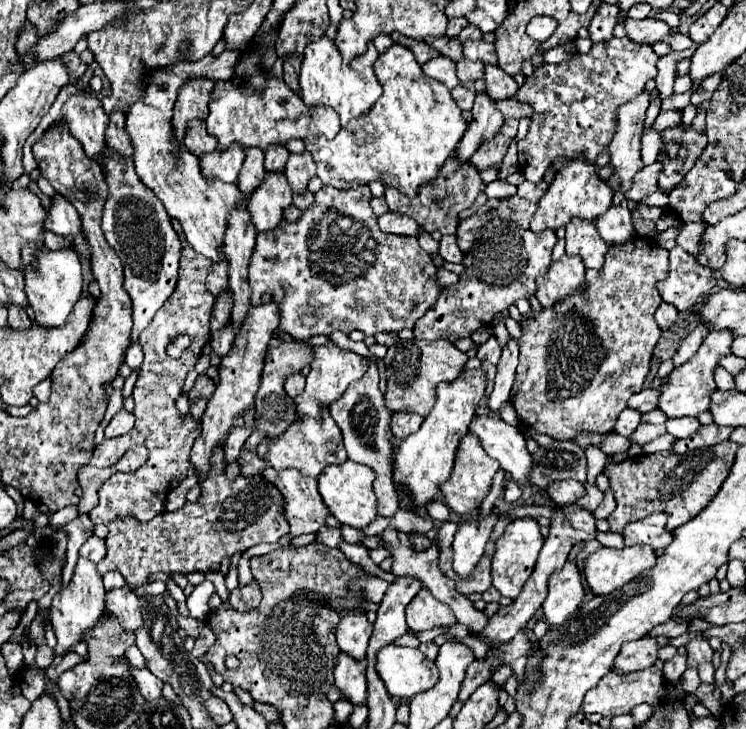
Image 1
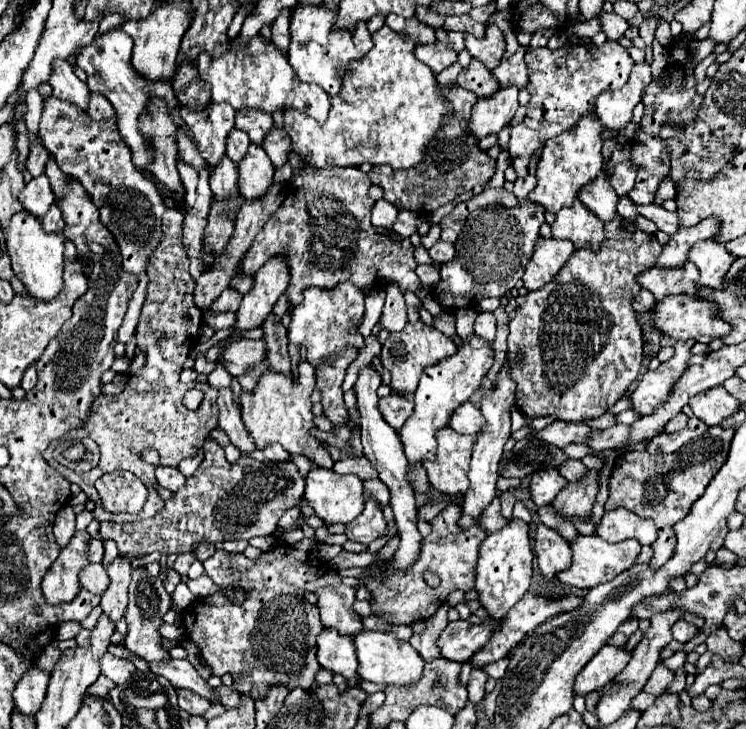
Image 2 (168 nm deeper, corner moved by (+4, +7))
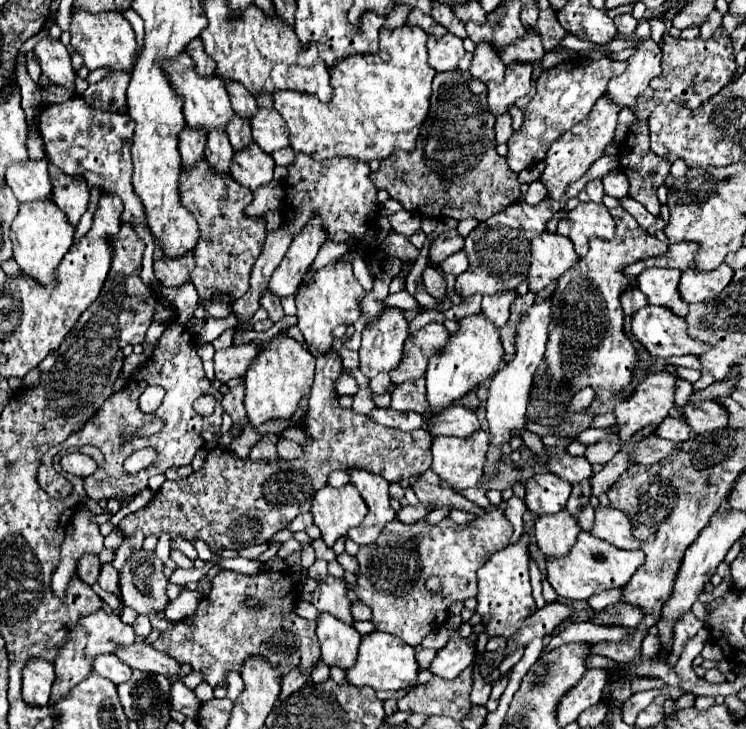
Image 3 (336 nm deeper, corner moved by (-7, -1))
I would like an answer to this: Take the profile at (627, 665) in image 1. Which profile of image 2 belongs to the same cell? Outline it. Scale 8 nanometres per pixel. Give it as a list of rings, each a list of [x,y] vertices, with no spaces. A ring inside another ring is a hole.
[[[604,645],[600,653],[580,671],[576,677],[576,695],[586,695],[590,691],[596,691],[604,687],[606,683],[614,681],[616,675],[624,671],[632,657],[632,651],[624,647],[614,647],[614,645]]]

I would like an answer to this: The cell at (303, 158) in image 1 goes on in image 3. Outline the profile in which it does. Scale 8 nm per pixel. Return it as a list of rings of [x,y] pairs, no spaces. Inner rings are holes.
[[[257,109],[257,113],[251,117],[251,131],[253,141],[265,153],[273,153],[289,145],[287,125],[283,123],[283,117],[275,109]]]

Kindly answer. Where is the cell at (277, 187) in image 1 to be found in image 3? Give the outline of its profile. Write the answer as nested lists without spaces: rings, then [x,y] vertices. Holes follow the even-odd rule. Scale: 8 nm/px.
[[[251,143],[243,151],[233,153],[229,171],[237,183],[243,183],[251,191],[255,191],[257,187],[261,187],[273,179],[273,167],[275,167],[275,163],[273,163],[271,155],[265,153],[263,149],[255,147],[255,143]]]

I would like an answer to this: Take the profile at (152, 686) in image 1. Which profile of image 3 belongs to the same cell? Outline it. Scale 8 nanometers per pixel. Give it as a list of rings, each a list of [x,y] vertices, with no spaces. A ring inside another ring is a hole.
[[[99,655],[93,661],[93,669],[103,675],[105,679],[113,681],[115,685],[127,681],[131,677],[131,667],[127,667],[123,661],[119,661],[115,655]]]

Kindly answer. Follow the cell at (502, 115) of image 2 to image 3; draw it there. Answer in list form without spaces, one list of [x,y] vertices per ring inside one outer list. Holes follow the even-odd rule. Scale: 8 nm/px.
[[[513,63],[507,65],[503,83],[487,83],[489,107],[495,117],[507,113],[507,105],[515,103],[519,97],[529,93],[531,89],[531,65],[529,63]]]

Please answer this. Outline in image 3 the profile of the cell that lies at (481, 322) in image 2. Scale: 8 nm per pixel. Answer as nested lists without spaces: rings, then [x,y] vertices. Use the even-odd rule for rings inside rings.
[[[503,291],[499,295],[485,295],[481,303],[481,311],[497,325],[503,327],[509,319],[509,305],[515,299],[515,291]]]

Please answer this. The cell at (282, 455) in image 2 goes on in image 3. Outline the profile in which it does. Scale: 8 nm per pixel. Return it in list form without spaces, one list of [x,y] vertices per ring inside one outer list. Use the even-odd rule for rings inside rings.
[[[267,435],[267,437],[261,437],[253,447],[251,447],[251,453],[249,453],[249,459],[255,459],[255,461],[271,461],[277,455],[277,449],[275,449],[275,443],[277,443],[277,437],[275,435]]]

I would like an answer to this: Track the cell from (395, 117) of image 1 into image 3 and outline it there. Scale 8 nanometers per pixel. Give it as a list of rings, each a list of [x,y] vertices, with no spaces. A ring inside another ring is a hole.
[[[383,27],[375,55],[351,55],[333,65],[329,73],[333,87],[329,103],[321,103],[313,93],[273,93],[273,109],[289,127],[293,151],[301,151],[315,161],[333,157],[381,161],[395,147],[405,151],[415,147],[419,127],[429,111],[431,81],[435,77],[435,69],[427,63],[427,33],[421,27]]]

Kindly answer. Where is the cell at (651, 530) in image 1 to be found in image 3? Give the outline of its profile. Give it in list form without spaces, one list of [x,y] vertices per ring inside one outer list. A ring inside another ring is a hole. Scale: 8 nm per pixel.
[[[595,507],[595,523],[591,527],[591,535],[605,539],[617,549],[637,549],[639,541],[631,535],[631,523],[627,515],[613,507]]]

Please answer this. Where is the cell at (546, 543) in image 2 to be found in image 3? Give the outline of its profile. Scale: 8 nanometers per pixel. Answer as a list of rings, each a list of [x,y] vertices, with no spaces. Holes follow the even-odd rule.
[[[567,509],[555,515],[543,515],[535,521],[535,539],[545,555],[565,555],[579,531],[577,519]]]

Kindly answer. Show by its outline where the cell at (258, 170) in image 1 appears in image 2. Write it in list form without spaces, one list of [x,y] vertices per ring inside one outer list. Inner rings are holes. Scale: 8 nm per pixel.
[[[236,129],[236,131],[232,131],[232,135],[228,135],[228,151],[226,151],[226,157],[232,159],[238,165],[244,159],[248,147],[250,147],[248,135],[244,135],[244,131]]]

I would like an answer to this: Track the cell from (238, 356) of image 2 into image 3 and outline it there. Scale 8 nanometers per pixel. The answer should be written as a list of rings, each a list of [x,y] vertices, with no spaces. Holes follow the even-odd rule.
[[[251,343],[239,345],[239,347],[229,347],[229,349],[219,349],[215,351],[213,363],[215,363],[215,379],[221,383],[227,383],[229,379],[245,375],[247,367],[251,365],[251,359],[255,359],[257,347]]]

